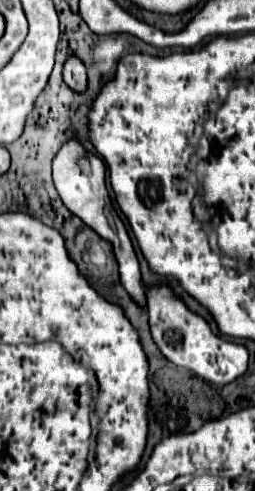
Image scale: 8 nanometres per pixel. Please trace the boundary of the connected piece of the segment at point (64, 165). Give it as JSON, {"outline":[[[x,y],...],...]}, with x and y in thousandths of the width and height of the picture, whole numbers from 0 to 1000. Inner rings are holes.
{"outline":[[[271,279],[239,295],[231,312],[208,324],[208,373],[216,373],[216,385],[239,401],[239,409],[255,413],[255,422],[443,499],[443,515],[451,515],[459,536],[467,536],[482,585],[553,625],[569,625],[569,593],[561,593],[561,576],[553,576],[545,532],[537,532],[537,519],[522,511],[506,475],[498,475],[482,450],[467,446],[459,430],[435,418],[420,377],[412,377],[412,332],[404,332],[404,324],[365,316],[365,312],[341,312],[333,295],[302,279]]]}

